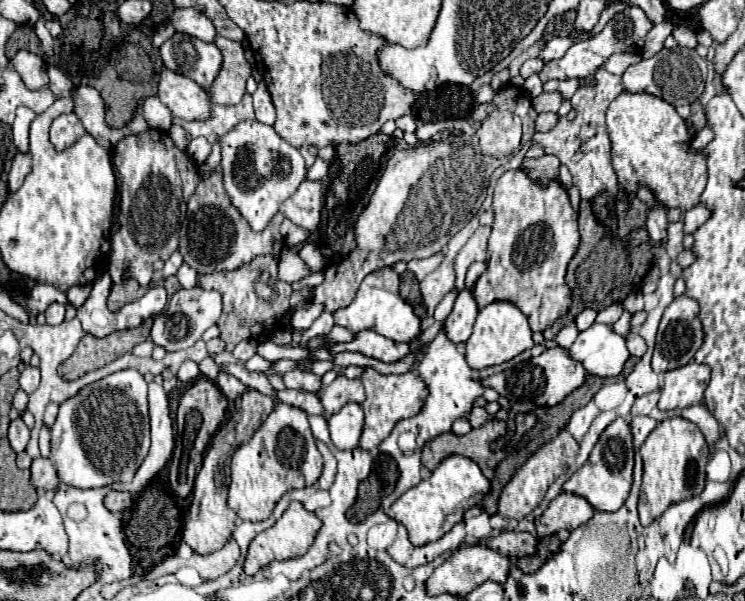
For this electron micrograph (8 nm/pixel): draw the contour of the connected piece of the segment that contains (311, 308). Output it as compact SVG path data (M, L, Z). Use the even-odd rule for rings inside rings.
M303 302L295 308L295 312L291 314L291 330L293 332L305 332L313 322L315 318L323 312L323 306L315 306L313 302Z

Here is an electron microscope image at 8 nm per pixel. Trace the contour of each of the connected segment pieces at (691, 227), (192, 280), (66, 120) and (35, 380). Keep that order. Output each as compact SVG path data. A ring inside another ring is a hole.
M698 204L684 214L684 232L693 234L711 216L711 212L702 204Z
M185 262L177 270L177 278L181 282L181 288L193 288L197 284L197 272L191 266L187 266Z
M61 114L51 122L49 142L55 146L57 152L63 152L65 148L73 146L83 136L83 124L77 118L77 114Z
M25 366L25 370L21 372L21 378L19 378L19 384L21 384L21 390L25 390L27 394L35 392L39 386L39 368Z

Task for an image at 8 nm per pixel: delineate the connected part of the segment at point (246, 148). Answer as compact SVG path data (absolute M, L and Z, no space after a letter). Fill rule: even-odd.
M257 120L239 122L233 130L219 138L219 144L225 192L231 198L231 204L249 222L249 226L255 232L261 232L279 210L279 194L281 202L285 202L305 178L303 156L297 148L283 142L273 126L261 124Z

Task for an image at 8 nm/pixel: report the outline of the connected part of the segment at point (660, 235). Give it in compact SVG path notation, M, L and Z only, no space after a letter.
M665 208L651 210L651 212L649 212L649 218L647 218L647 232L649 232L651 240L655 242L655 246L663 246L663 244L665 244L667 228L669 228L667 210L665 210Z

